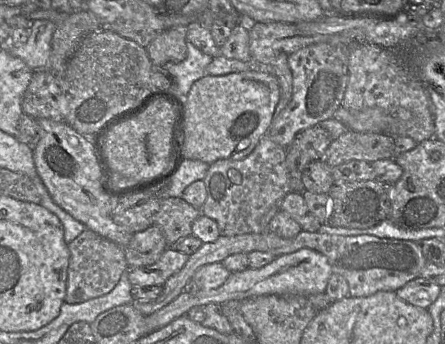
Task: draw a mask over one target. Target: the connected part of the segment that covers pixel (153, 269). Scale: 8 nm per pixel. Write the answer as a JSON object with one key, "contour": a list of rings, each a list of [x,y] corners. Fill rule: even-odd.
{"contour":[[[168,247],[160,259],[146,267],[128,268],[128,278],[133,287],[163,286],[172,275],[180,271],[190,255]]]}

